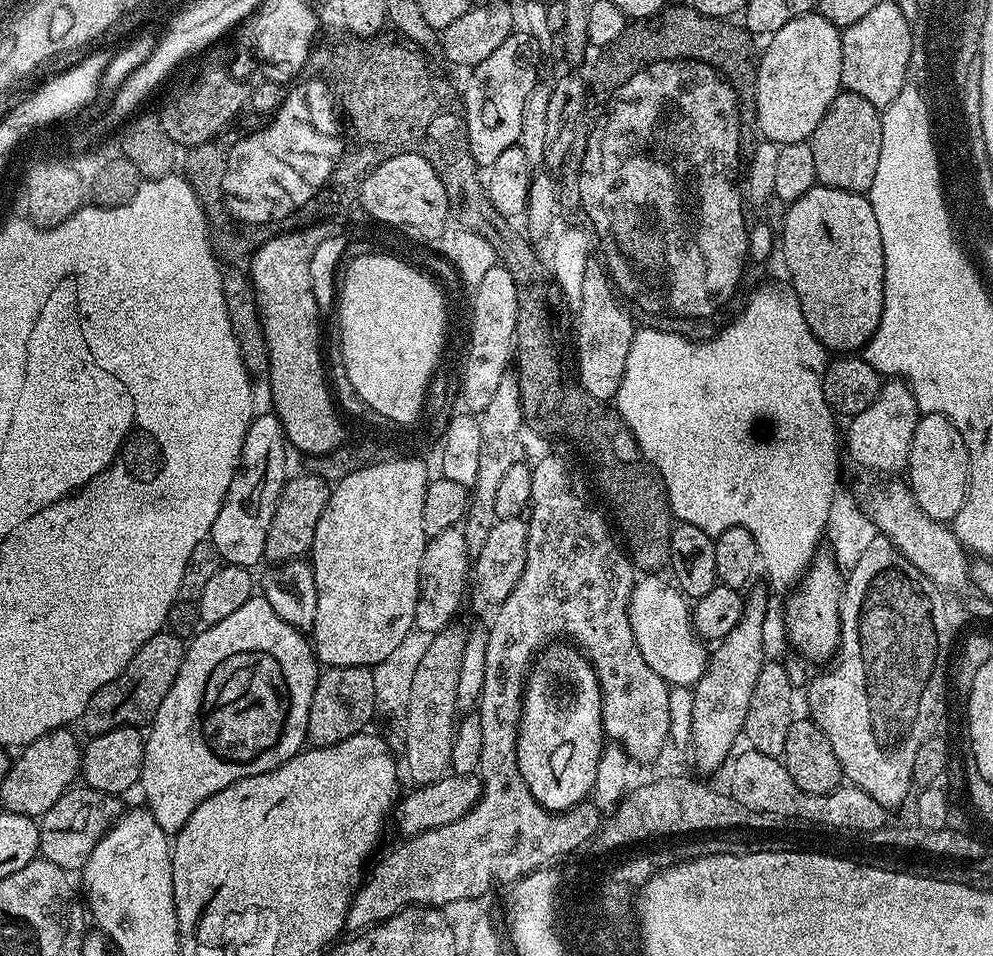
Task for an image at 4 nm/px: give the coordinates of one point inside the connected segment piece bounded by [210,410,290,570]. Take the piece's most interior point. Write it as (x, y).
(239, 533)

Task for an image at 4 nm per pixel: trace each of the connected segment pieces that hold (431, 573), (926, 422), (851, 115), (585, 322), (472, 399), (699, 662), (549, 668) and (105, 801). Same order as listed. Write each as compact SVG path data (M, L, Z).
M459 527L450 530L442 530L442 534L431 537L424 553L422 554L422 570L420 571L420 593L418 594L418 606L416 607L415 627L427 634L435 634L447 628L457 619L460 607L464 604L464 591L470 588L470 553L468 543L463 531Z
M937 412L923 413L916 423L906 469L906 483L918 506L932 520L955 520L968 497L968 478L968 447L954 422Z
M844 90L834 98L810 137L816 179L823 187L861 194L872 189L874 174L878 171L878 154L882 154L880 117L878 109L858 94Z
M589 260L588 275L585 276L584 283L584 305L580 311L575 313L576 317L576 336L574 332L574 372L578 377L578 383L584 391L599 400L608 402L615 397L616 391L620 388L622 374L626 370L626 358L630 358L630 346L635 334L631 332L628 326L627 317L620 309L615 307L615 301L612 300L611 292L604 281L601 268L597 268L595 260Z
M490 271L480 285L476 299L476 340L472 340L472 360L468 360L468 380L464 380L464 400L468 400L470 414L486 410L490 398L498 391L498 382L510 368L514 356L518 296L513 295L513 279L510 272Z
M644 574L637 579L632 587L632 597L629 598L630 627L634 632L634 640L638 649L642 652L647 666L658 674L669 686L695 686L702 678L702 674L708 669L710 659L709 649L705 641L696 634L695 623L690 619L690 604L683 592L676 587L675 583L666 581L660 574Z
M579 648L546 653L535 664L538 674L529 671L522 688L514 755L532 797L548 812L559 814L585 803L596 781L596 767L606 747L603 694L595 670Z
M73 786L46 810L46 814L39 817L40 851L43 859L49 860L54 866L72 874L74 870L83 869L88 856L98 846L98 842L108 833L109 828L122 815L120 796L111 796L87 786Z

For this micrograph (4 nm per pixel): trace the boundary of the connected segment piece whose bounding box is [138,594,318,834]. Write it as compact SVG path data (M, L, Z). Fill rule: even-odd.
M254 594L242 605L239 610L234 610L222 622L207 625L196 637L192 644L187 645L184 661L178 670L178 678L174 678L174 686L170 686L170 694L162 698L162 706L158 706L158 714L154 714L152 723L147 725L144 738L144 757L142 758L142 774L138 785L139 791L144 791L143 803L149 812L154 814L154 822L162 826L162 830L169 834L180 831L180 827L218 790L226 790L234 782L242 778L250 778L254 774L266 774L278 766L282 766L290 758L294 758L305 747L308 738L308 715L310 714L310 698L316 689L316 677L318 675L318 661L315 651L310 643L309 637L300 632L294 626L282 622L278 614L274 614L274 606L265 600L263 595Z

